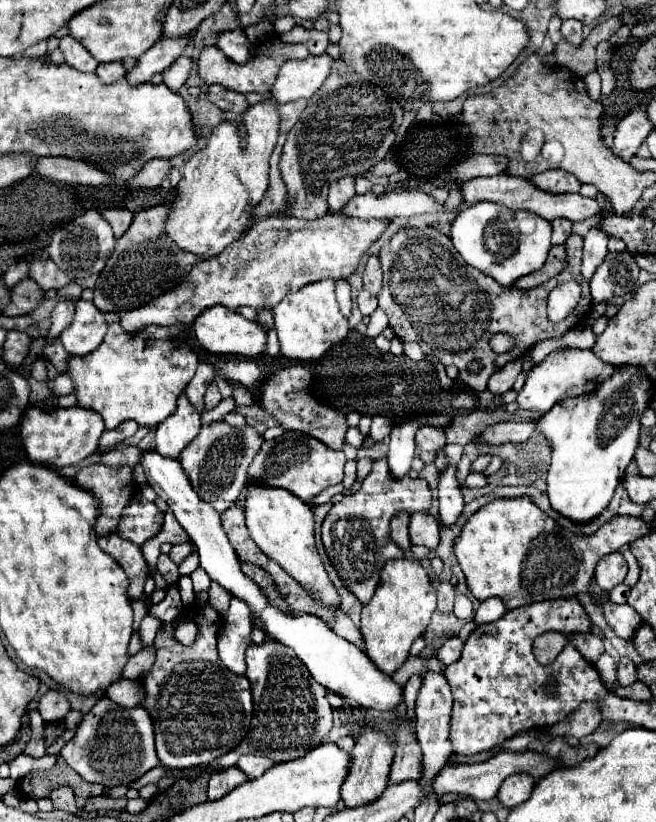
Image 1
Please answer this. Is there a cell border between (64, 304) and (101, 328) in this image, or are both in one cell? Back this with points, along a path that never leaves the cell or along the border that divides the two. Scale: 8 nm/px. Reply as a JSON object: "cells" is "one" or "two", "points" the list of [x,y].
{"cells":"two","points":[[58,340],[59,335],[73,322],[73,317],[75,316],[76,311],[76,302]]}

